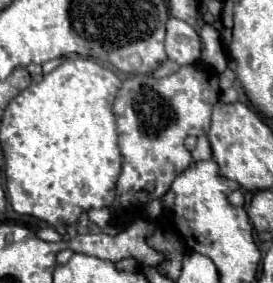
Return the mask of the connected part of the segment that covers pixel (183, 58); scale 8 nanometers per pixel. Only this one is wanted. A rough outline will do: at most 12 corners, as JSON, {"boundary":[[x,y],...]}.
{"boundary":[[170,16],[166,54],[180,66],[200,60],[196,30]]}

